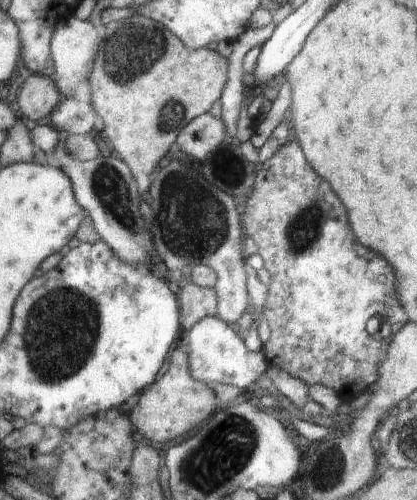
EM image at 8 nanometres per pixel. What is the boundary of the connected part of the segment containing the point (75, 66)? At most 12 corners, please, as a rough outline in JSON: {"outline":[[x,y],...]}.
{"outline":[[75,16],[54,27],[53,81],[71,96],[87,79],[101,28]]}

